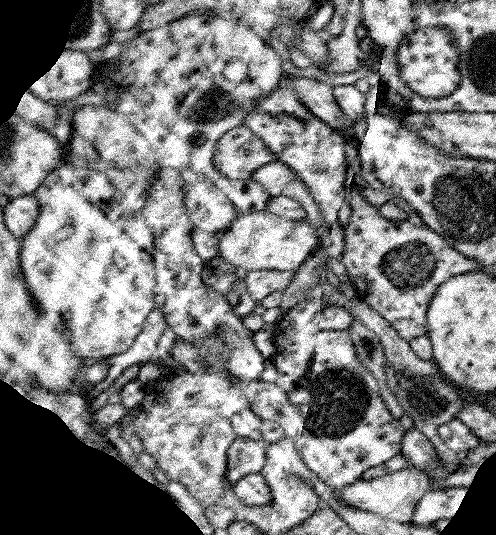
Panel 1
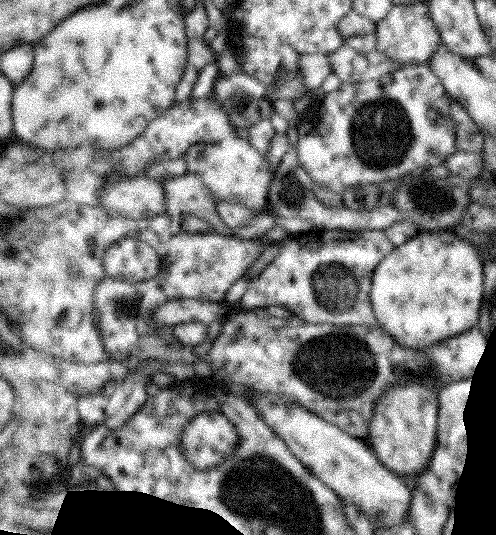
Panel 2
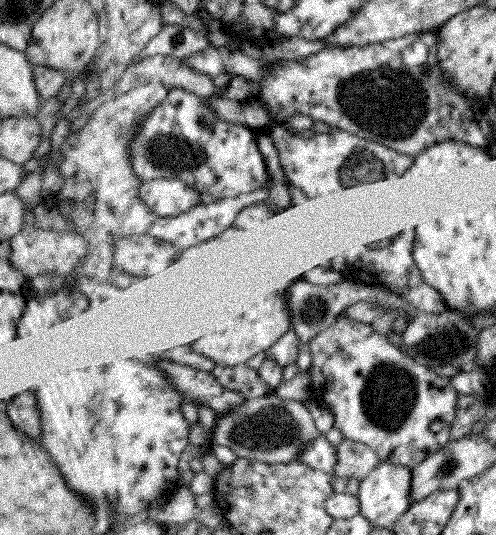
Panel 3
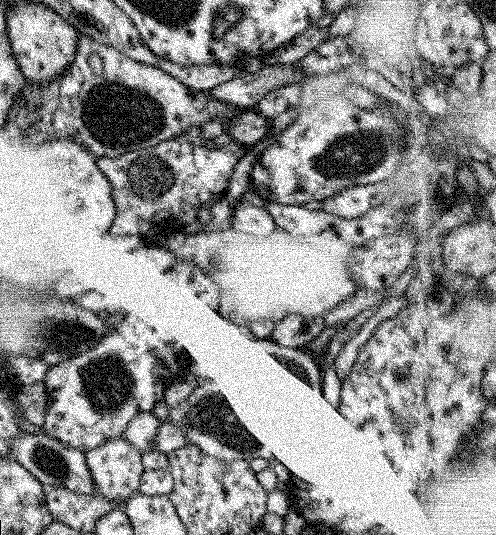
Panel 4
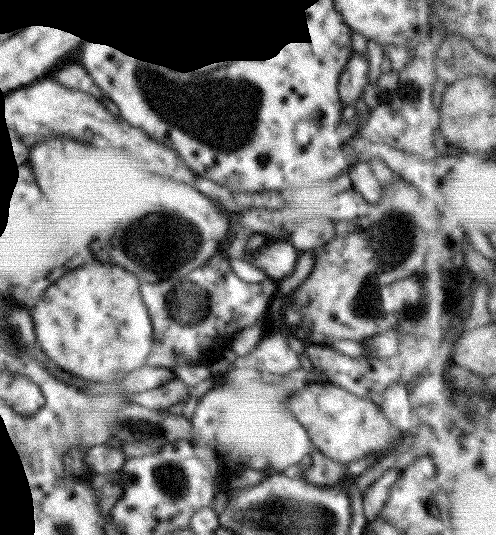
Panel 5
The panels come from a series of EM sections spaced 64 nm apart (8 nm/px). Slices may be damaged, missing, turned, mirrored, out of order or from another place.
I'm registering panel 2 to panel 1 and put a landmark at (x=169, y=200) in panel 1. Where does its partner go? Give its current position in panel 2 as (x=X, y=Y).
(x=113, y=177)

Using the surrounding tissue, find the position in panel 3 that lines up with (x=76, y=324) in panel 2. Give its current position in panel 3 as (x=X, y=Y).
(x=132, y=125)

